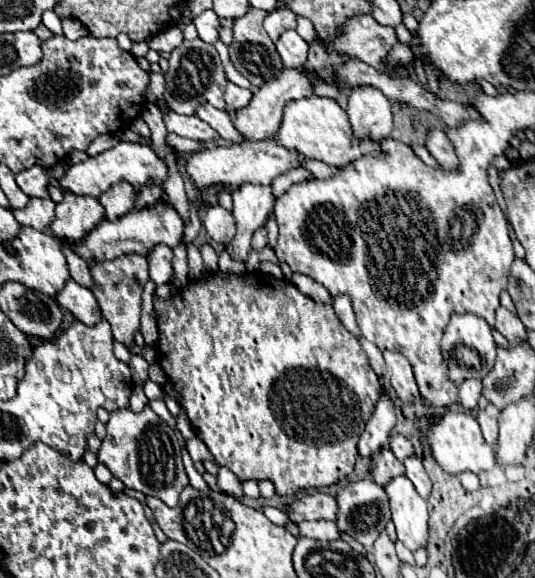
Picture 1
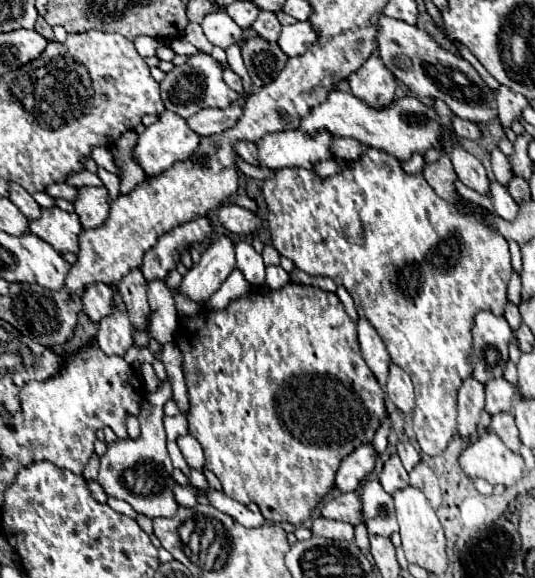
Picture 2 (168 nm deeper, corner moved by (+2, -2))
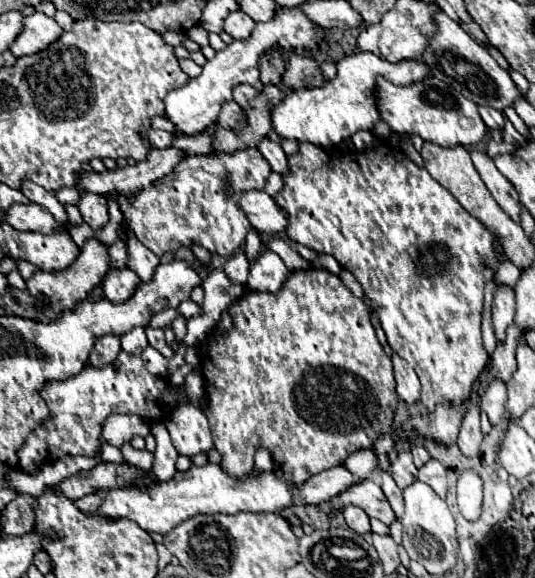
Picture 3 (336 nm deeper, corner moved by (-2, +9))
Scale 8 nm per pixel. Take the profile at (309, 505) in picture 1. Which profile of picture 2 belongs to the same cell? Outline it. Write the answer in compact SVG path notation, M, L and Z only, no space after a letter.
M347 493L347 495L337 495L333 501L323 505L323 517L327 519L337 519L337 521L345 521L351 525L359 525L363 523L363 515L361 515L361 497L359 493Z

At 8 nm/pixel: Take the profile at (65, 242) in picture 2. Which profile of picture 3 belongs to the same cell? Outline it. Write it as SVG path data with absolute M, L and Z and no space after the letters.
M15 204L1 218L17 230L31 230L31 232L43 232L43 234L67 230L51 216L51 212L47 212L47 208L39 208L39 204L27 204L27 206Z

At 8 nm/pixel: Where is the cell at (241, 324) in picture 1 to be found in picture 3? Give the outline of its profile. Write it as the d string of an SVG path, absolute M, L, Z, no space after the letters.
M321 268L297 270L297 272L291 272L291 276L287 278L287 284L283 284L283 288L279 292L275 292L275 294L247 292L235 304L231 304L227 308L227 312L233 320L231 330L227 334L211 332L205 340L205 344L199 346L199 360L201 360L201 374L205 378L205 392L207 392L207 402L203 406L203 412L209 420L209 428L211 428L215 448L221 454L221 468L229 476L235 476L235 480L243 480L243 476L247 476L247 472L253 470L253 458L255 458L257 448L265 448L273 456L273 462L275 462L273 472L279 476L279 480L283 480L291 488L291 480L295 480L295 484L303 484L303 480L309 480L313 474L327 470L327 468L333 468L339 462L347 460L353 452L369 448L379 436L383 436L383 432L391 430L393 414L395 414L395 408L399 402L397 392L395 392L391 358L383 352L383 348L375 336L375 330L373 330L365 302L355 298L343 286L339 276L335 276L327 270L321 270Z

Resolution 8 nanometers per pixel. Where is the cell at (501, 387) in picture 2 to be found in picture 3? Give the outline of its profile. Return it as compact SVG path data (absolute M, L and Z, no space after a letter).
M493 380L489 388L483 394L481 408L487 412L489 422L497 426L505 414L505 404L507 404L507 384L503 380Z

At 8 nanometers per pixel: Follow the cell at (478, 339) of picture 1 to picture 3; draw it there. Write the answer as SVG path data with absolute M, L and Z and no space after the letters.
M503 286L495 292L493 306L491 306L491 322L499 344L503 344L505 332L513 324L513 318L515 318L515 294L513 288Z

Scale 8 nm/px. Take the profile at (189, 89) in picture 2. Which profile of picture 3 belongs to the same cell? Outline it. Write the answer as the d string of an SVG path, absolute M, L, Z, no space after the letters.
M239 84L239 86L233 88L233 100L235 100L239 106L243 106L243 108L245 108L255 96L257 96L257 90L255 90L253 86L249 86L249 84Z

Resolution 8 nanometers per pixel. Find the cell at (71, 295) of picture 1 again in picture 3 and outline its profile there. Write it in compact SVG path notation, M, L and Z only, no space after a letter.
M111 268L103 280L103 292L105 298L111 300L113 304L117 302L125 302L137 288L139 284L139 276L135 272L131 272L129 268Z

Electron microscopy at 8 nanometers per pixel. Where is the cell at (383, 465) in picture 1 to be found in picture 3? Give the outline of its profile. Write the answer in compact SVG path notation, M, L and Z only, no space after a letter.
M405 450L405 454L401 454L401 458L393 458L391 466L387 470L391 474L391 478L395 480L395 484L403 490L407 486L411 486L417 480L417 468L411 460L411 454Z

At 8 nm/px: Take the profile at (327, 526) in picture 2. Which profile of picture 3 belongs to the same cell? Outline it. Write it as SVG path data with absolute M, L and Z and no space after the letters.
M345 506L343 508L343 516L345 516L347 526L351 530L355 530L357 534L365 534L365 532L371 530L369 528L369 516L361 508L357 508L357 506Z

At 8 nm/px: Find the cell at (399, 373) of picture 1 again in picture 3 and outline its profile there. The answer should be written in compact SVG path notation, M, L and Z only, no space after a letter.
M397 354L391 356L393 358L393 370L395 370L395 380L397 380L397 394L403 402L407 404L415 404L419 402L419 378L415 374L415 370Z

